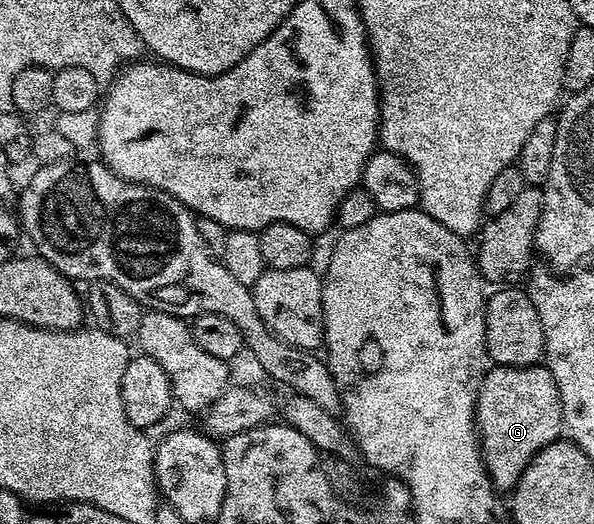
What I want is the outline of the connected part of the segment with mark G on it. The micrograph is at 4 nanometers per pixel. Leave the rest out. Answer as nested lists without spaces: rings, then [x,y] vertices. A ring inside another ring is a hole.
[[[547,364],[526,367],[492,365],[485,372],[478,391],[476,432],[480,439],[480,452],[484,458],[484,465],[488,468],[488,475],[492,478],[493,485],[500,491],[515,489],[522,471],[526,471],[534,455],[538,455],[538,451],[542,451],[550,443],[561,440],[565,432],[558,383],[554,383],[554,375],[550,375]]]

